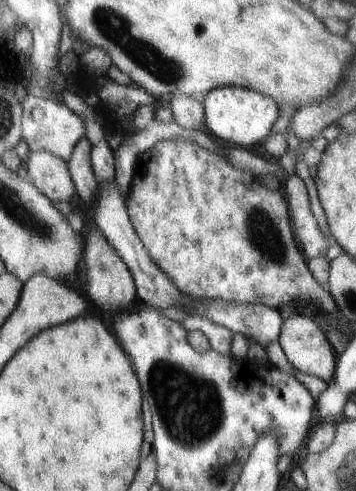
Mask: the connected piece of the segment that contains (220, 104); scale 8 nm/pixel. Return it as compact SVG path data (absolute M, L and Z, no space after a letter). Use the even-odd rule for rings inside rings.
M230 86L211 91L203 102L207 111L206 131L221 142L246 149L254 149L270 137L282 111L272 96L242 86Z

